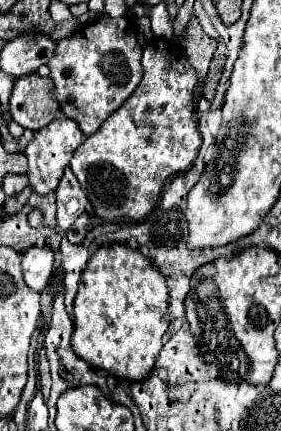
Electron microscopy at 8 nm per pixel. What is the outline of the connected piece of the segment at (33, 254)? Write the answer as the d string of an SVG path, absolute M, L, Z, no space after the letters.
M33 246L23 254L23 278L33 292L43 292L51 278L53 252L49 246Z

